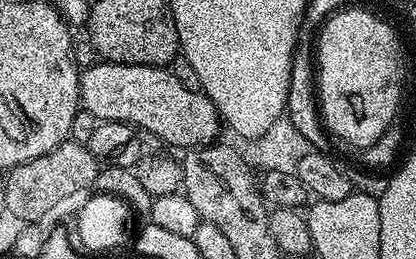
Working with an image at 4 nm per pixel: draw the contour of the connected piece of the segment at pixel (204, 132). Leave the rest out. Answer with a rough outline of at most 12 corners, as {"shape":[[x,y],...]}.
{"shape":[[83,67],[80,105],[183,148],[222,119],[171,69]]}

